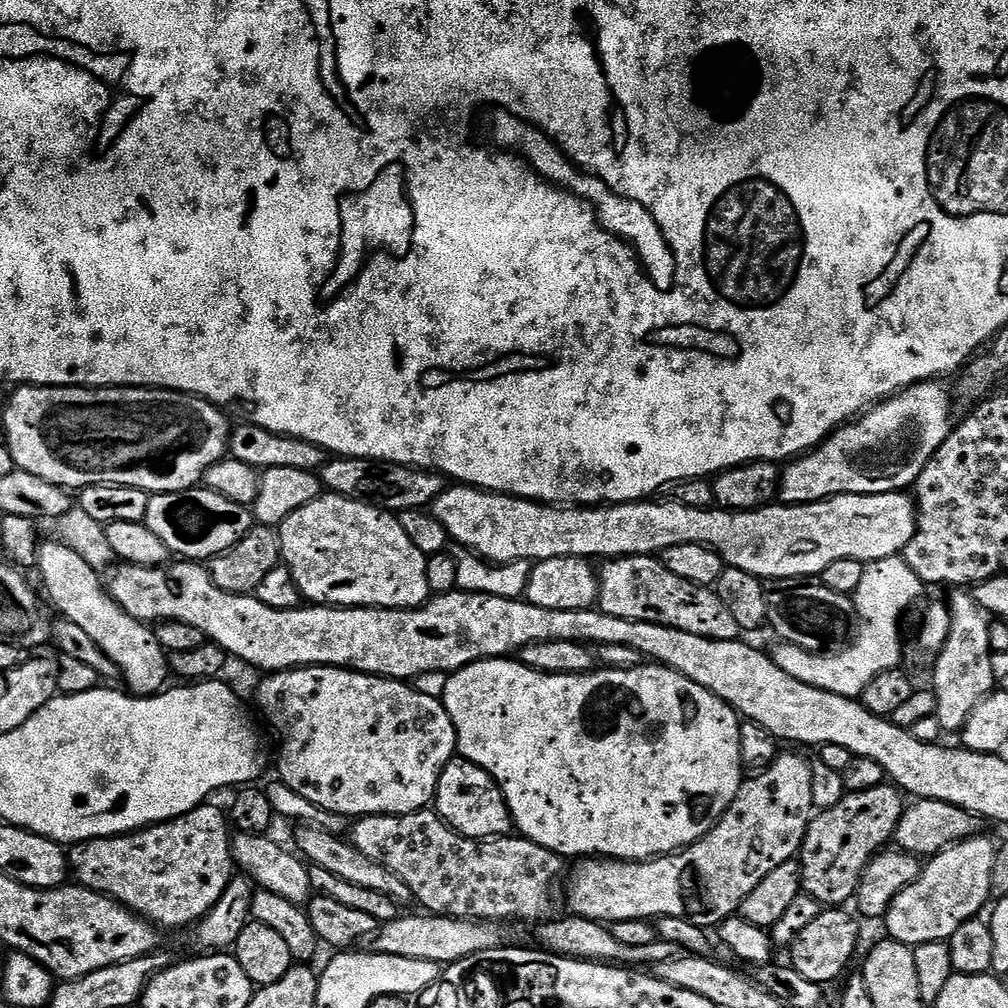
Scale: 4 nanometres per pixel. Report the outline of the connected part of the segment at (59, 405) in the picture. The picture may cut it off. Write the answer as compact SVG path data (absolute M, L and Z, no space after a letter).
M20 386L8 400L4 408L4 436L10 454L14 458L17 469L21 472L38 474L38 478L46 478L46 482L54 482L59 488L79 490L91 484L117 484L118 486L134 486L149 494L157 492L181 492L197 487L203 481L204 472L218 461L225 459L228 451L230 435L229 417L201 396L191 396L185 392L171 392L165 388L54 388L51 386Z

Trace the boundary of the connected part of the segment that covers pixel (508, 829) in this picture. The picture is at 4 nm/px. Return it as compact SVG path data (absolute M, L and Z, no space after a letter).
M453 758L442 770L436 787L434 811L449 828L472 840L489 840L492 836L507 836L513 831L512 815L502 790L486 770L463 758Z

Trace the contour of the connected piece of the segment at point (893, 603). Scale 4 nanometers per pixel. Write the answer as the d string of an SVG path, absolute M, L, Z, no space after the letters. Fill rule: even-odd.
M900 556L871 561L865 567L862 583L854 593L856 615L860 623L854 643L843 650L827 653L802 650L800 646L780 642L776 649L771 649L772 660L786 670L790 678L798 678L798 682L806 682L806 686L839 696L863 697L866 686L870 686L878 674L901 667L900 655L904 652L904 644L900 641L900 619L904 611L919 598L920 591L922 585L918 574L914 574L914 570L910 570Z

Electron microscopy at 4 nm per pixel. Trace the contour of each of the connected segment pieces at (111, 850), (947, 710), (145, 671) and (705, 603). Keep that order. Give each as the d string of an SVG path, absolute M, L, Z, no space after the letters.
M212 802L199 804L194 810L182 814L178 818L168 820L164 824L153 824L151 828L142 828L139 832L128 832L124 836L99 836L97 840L84 840L81 844L73 844L67 849L68 867L71 875L76 876L75 883L82 888L89 888L95 892L100 892L103 896L109 896L112 900L117 900L119 904L126 908L131 908L138 916L145 920L164 928L180 928L183 924L195 925L208 915L209 910L222 898L222 894L227 890L228 883L234 875L234 861L232 858L232 836L230 835L230 820L220 808L215 808Z
M956 590L946 607L950 614L950 628L944 645L935 653L930 690L936 696L936 714L945 733L959 733L966 718L997 687L996 668L992 665L994 653L990 646L990 614L968 590Z
M52 538L49 544L39 545L34 564L37 569L40 567L40 580L53 606L60 611L59 615L74 626L82 626L82 630L94 638L96 645L118 666L123 683L128 683L129 693L141 697L165 691L167 680L170 680L168 653L145 621L134 619L117 606L102 587L102 576L97 569L91 568L81 556L56 538Z
M617 556L609 559L608 564L598 572L598 608L599 611L606 614L614 614L614 618L626 618L634 622L654 622L658 626L670 626L674 630L686 630L686 634L698 634L702 638L710 638L711 640L739 640L742 636L742 630L738 626L737 620L730 614L730 609L723 604L722 598L718 598L718 594L712 588L703 588L694 582L686 582L686 578L678 578L678 574L670 574L670 570L666 570L666 566L656 556Z

